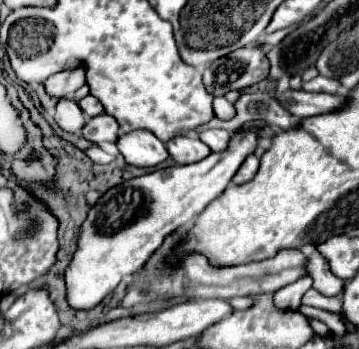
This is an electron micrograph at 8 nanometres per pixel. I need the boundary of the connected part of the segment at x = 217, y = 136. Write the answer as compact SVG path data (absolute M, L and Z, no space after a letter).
M205 129L199 133L199 139L209 145L211 151L223 151L229 145L229 135L223 129Z

